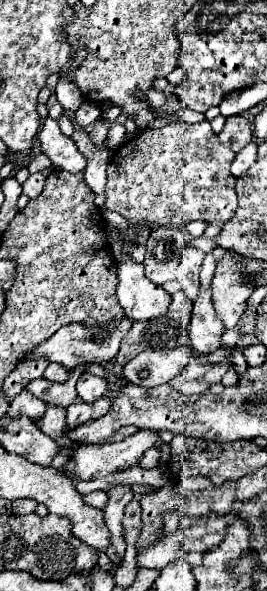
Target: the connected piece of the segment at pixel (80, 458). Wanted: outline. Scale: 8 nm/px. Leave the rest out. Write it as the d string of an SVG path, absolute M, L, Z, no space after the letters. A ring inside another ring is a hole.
M140 429L134 435L106 445L80 445L74 447L72 459L68 461L64 475L76 475L80 479L108 477L116 471L136 467L146 449L154 447L158 441L158 431Z

